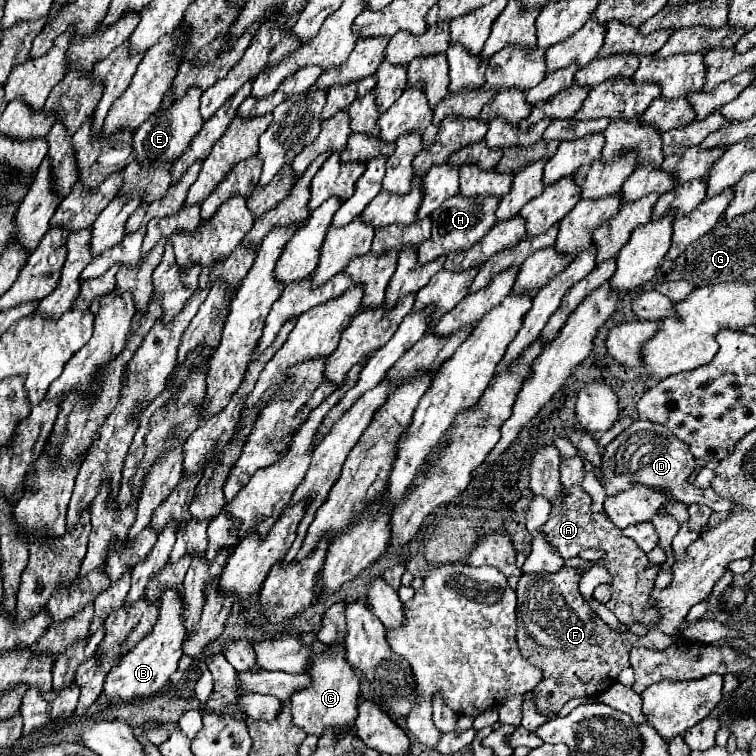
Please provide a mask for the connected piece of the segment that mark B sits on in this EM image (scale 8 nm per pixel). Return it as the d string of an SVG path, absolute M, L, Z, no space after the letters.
M168 589L160 597L160 615L152 631L142 641L138 641L130 649L130 653L120 657L118 663L112 667L110 675L106 677L104 695L112 703L150 697L168 683L170 675L178 669L178 659L182 657L182 641L186 637L186 625L182 613L184 613L184 597L178 591Z

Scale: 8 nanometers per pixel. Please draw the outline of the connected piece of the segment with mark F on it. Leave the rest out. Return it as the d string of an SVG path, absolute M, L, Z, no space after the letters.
M592 565L578 567L578 569L576 567L562 567L562 571L556 571L556 573L550 573L550 575L524 573L520 577L518 587L516 587L516 595L518 595L518 607L516 607L518 631L516 631L516 641L518 641L520 653L524 655L524 659L544 671L544 681L534 689L536 709L542 715L558 713L562 709L562 705L566 701L570 701L572 697L594 699L602 691L612 687L616 683L618 673L630 665L628 663L628 653L630 653L632 646L644 646L648 649L661 651L683 639L681 635L670 637L658 629L649 629L644 637L639 638L632 633L620 633L620 631L612 629L608 623L604 623L598 617L598 613L586 601L582 601L584 597L578 591L578 581L584 575L584 571L590 569L590 567Z

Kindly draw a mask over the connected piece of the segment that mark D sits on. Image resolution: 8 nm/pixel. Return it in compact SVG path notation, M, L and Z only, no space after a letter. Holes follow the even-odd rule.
M634 421L632 427L624 429L610 445L606 445L602 453L602 485L608 497L630 489L634 483L642 483L646 487L662 489L668 491L674 499L690 505L690 503L700 503L712 507L716 513L730 513L734 511L734 503L730 499L718 497L712 489L700 489L688 483L688 477L692 475L696 467L696 459L690 455L688 447L674 437L674 433L668 427L662 427L658 423L650 421ZM638 455L638 459L632 459Z

